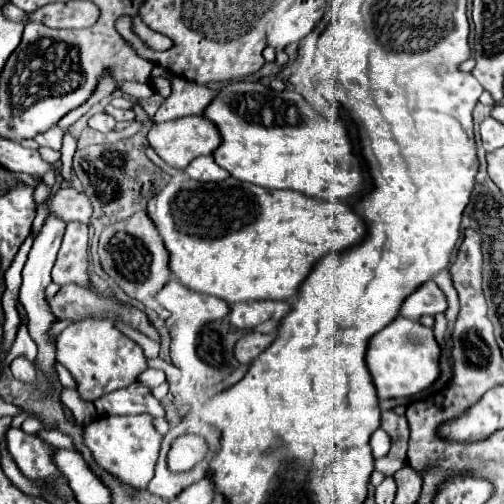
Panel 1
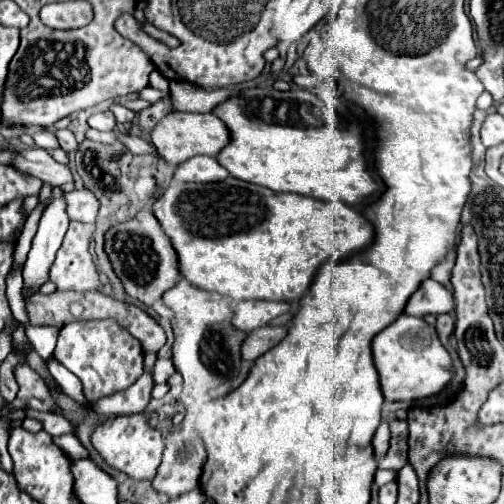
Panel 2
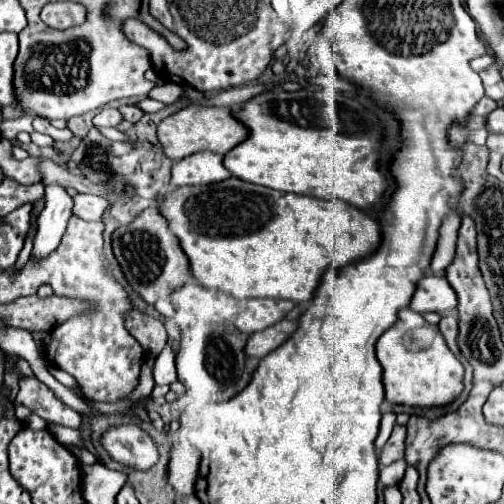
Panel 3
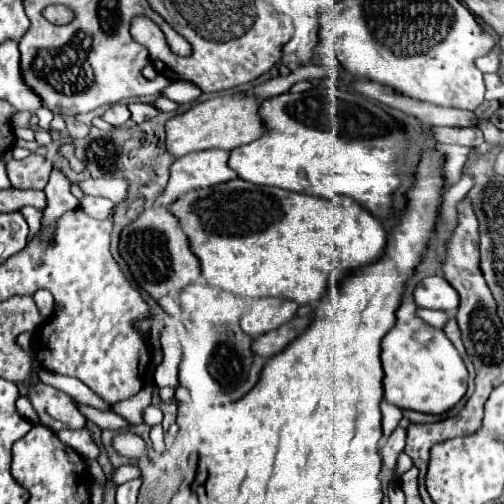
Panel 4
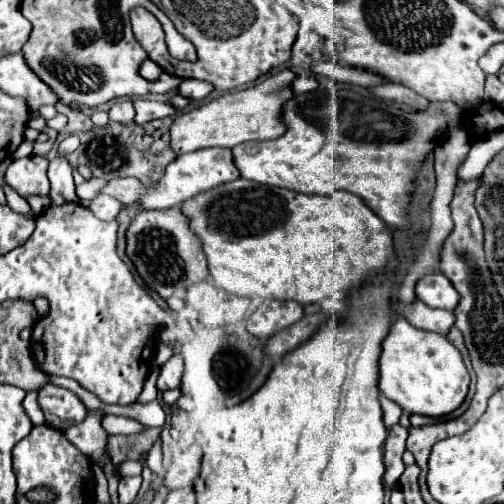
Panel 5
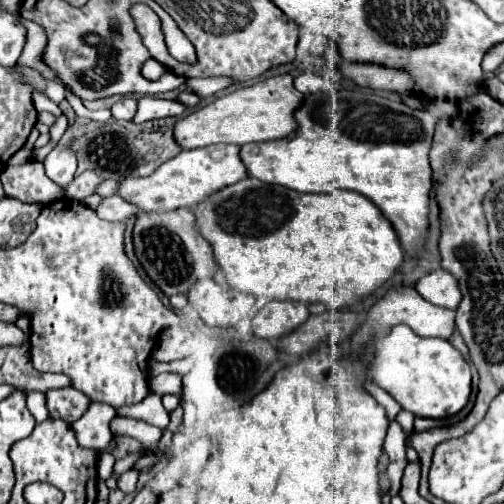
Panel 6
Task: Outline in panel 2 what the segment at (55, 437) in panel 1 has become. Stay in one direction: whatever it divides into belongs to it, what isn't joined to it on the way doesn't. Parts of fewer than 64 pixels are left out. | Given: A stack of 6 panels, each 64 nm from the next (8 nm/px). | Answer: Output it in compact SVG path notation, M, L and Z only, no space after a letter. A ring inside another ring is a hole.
M56 436L54 440L70 458L88 458L88 450L80 444L76 436Z

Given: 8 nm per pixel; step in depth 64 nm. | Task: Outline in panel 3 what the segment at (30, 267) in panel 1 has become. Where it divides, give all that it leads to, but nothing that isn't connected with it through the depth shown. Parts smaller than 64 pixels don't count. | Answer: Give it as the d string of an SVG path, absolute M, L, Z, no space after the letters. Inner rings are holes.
M60 184L46 186L46 204L38 218L38 232L34 238L32 256L42 258L48 252L56 250L60 244L60 234L64 234L64 226L68 216L72 216L74 200Z

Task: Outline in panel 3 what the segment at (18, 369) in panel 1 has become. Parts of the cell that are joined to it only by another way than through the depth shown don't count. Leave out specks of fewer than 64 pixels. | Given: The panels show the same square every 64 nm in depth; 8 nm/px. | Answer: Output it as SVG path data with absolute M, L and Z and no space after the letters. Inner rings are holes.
M34 376L20 380L20 392L16 396L16 402L28 406L34 414L44 418L48 426L68 426L78 430L82 424L82 416L66 406L46 384L42 384Z

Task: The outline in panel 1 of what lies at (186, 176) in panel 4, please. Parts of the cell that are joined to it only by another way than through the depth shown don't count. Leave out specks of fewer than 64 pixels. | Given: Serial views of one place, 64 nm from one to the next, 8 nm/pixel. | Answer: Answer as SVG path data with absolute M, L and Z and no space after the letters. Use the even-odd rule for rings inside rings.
M200 156L200 158L194 158L186 168L184 168L184 174L192 180L200 180L200 182L220 182L220 180L226 180L230 174L220 168L212 156Z

